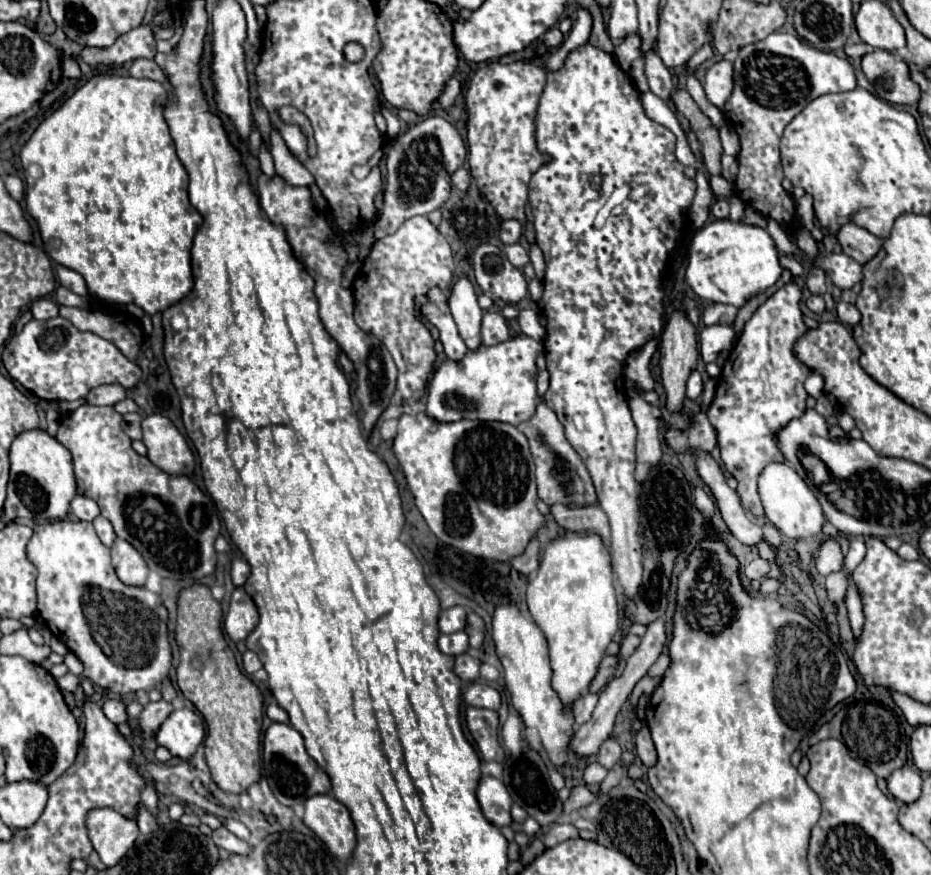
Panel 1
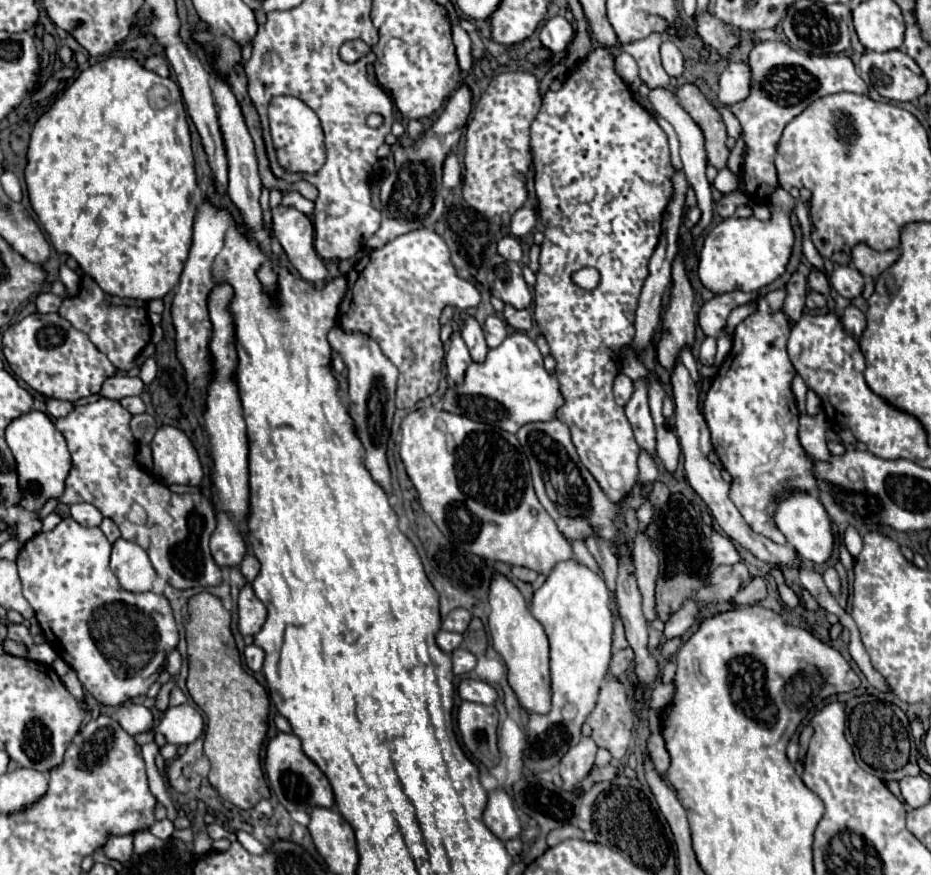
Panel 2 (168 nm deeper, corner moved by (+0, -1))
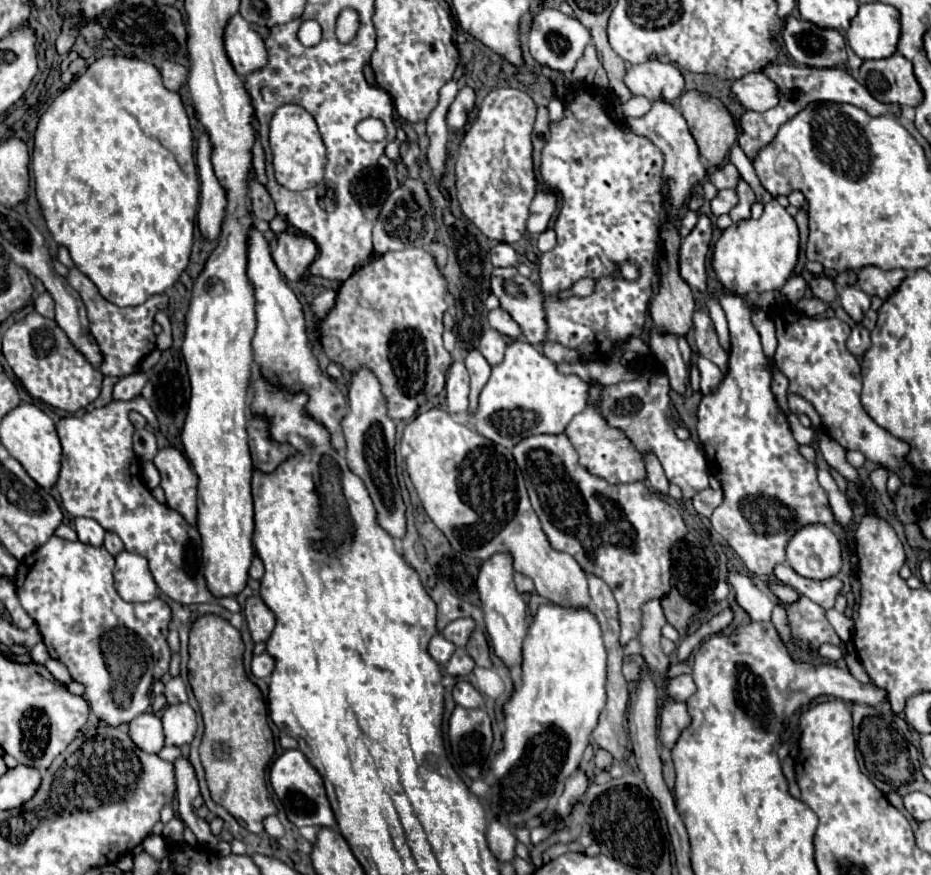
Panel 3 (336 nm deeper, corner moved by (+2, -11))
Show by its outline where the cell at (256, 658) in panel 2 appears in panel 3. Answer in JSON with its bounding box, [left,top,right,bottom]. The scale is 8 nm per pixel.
[251,653,275,679]

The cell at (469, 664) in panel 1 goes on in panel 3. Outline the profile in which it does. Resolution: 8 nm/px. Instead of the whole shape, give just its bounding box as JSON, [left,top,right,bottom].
[445,649,475,677]

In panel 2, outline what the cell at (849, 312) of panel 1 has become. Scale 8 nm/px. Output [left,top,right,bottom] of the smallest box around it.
[841,305,867,339]

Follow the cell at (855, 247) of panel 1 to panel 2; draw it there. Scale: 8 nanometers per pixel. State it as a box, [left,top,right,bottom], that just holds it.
[851,245,901,279]

